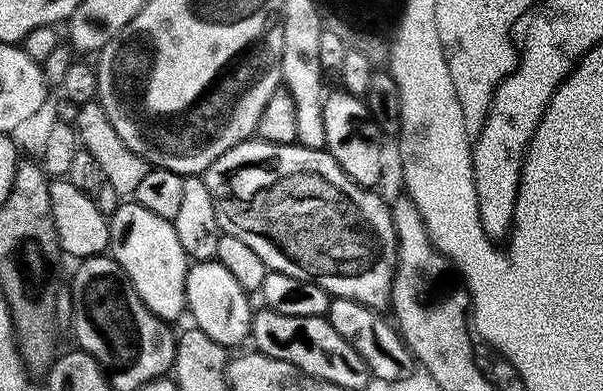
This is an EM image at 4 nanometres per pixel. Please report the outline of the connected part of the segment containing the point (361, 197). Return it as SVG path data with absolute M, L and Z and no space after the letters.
M247 140L228 148L228 152L224 152L224 156L220 156L204 171L204 177L208 184L208 192L212 192L212 204L216 208L219 231L222 234L231 234L244 240L244 244L248 244L248 248L252 248L252 252L256 252L256 256L260 256L260 260L264 260L267 271L284 272L284 276L292 276L296 280L316 284L338 300L359 302L379 312L385 311L389 307L394 269L398 263L398 237L391 207L380 195L374 194L378 192L356 184L350 179L344 172L344 168L340 168L340 164L336 164L334 157L325 148L313 150L297 144L289 146L288 144L272 144L261 140Z

